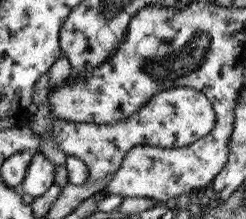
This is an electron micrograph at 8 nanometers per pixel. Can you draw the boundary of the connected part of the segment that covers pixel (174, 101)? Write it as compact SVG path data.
M175 86L152 95L135 114L117 120L117 123L67 122L55 118L51 122L51 143L66 156L75 155L87 166L87 184L90 184L113 175L125 153L135 146L147 145L163 150L183 147L209 133L214 123L212 107L203 94L185 86Z

